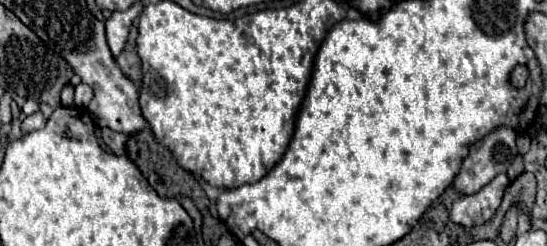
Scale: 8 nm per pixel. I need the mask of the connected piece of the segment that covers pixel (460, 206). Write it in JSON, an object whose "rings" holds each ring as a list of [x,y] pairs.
{"rings":[[[501,173],[491,183],[487,183],[479,193],[459,197],[449,211],[451,221],[455,221],[463,227],[483,225],[497,211],[507,185],[509,185],[509,179],[505,173]]]}

